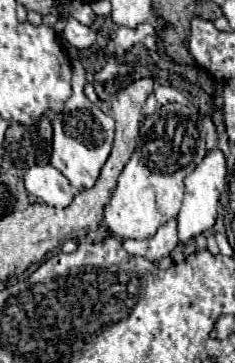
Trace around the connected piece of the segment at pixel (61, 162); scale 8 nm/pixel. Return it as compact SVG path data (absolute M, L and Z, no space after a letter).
M79 61L73 63L73 95L65 101L61 113L53 117L53 153L51 165L59 169L73 187L79 191L89 189L95 185L101 167L105 165L115 133L115 121L101 109L97 109L83 93L85 87L85 69Z

